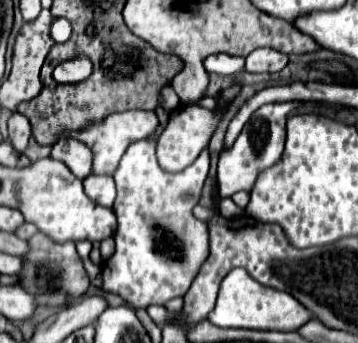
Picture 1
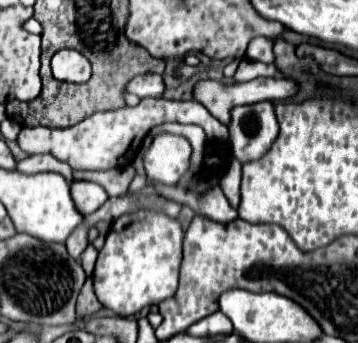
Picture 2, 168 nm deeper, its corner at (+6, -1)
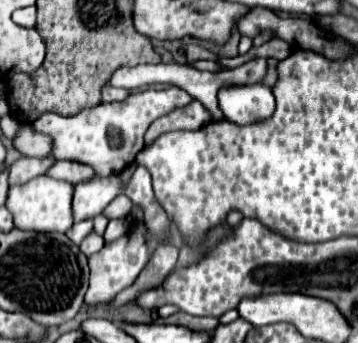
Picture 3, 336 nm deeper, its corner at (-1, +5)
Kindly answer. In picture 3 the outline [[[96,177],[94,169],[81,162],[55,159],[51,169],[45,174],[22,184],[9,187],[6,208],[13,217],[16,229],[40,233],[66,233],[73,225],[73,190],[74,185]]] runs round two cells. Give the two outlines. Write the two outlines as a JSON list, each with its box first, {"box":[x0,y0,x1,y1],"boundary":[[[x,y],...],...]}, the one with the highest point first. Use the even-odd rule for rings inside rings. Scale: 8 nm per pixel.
[{"box":[45,159,96,185],"boundary":[[[55,159],[51,169],[46,170],[45,176],[51,176],[56,180],[68,181],[70,184],[76,185],[96,177],[96,174],[93,168],[81,164],[81,162]]]},{"box":[6,176,74,233],"boundary":[[[38,176],[30,181],[9,187],[6,208],[13,217],[16,229],[40,233],[61,232],[66,233],[73,225],[73,190],[74,185],[68,181],[56,180],[51,176]]]}]

